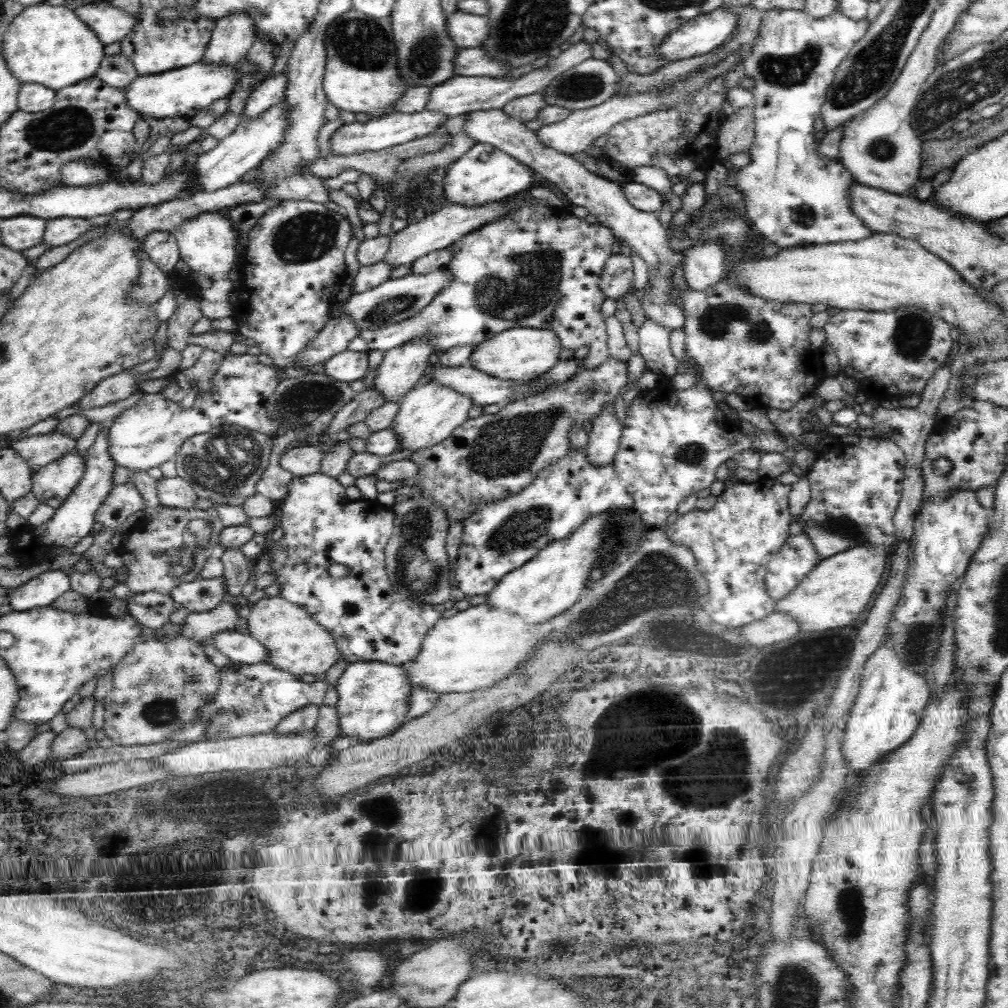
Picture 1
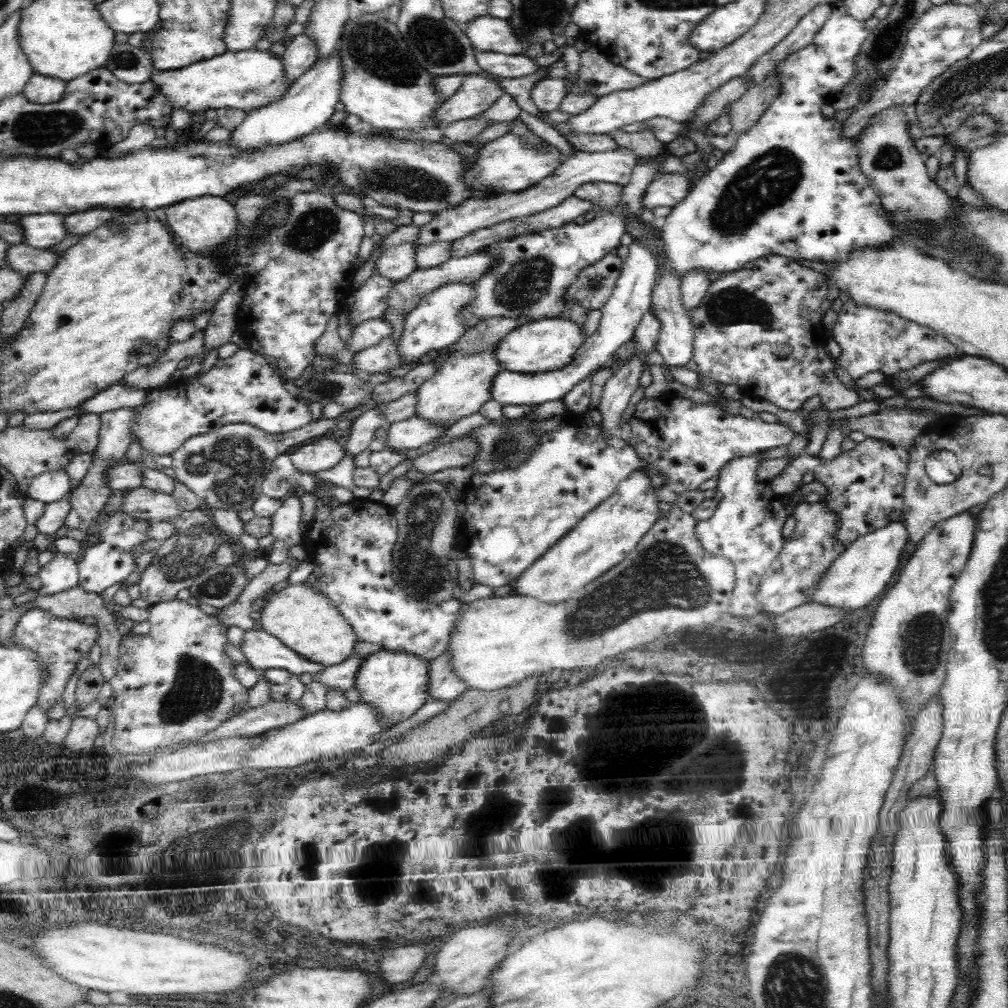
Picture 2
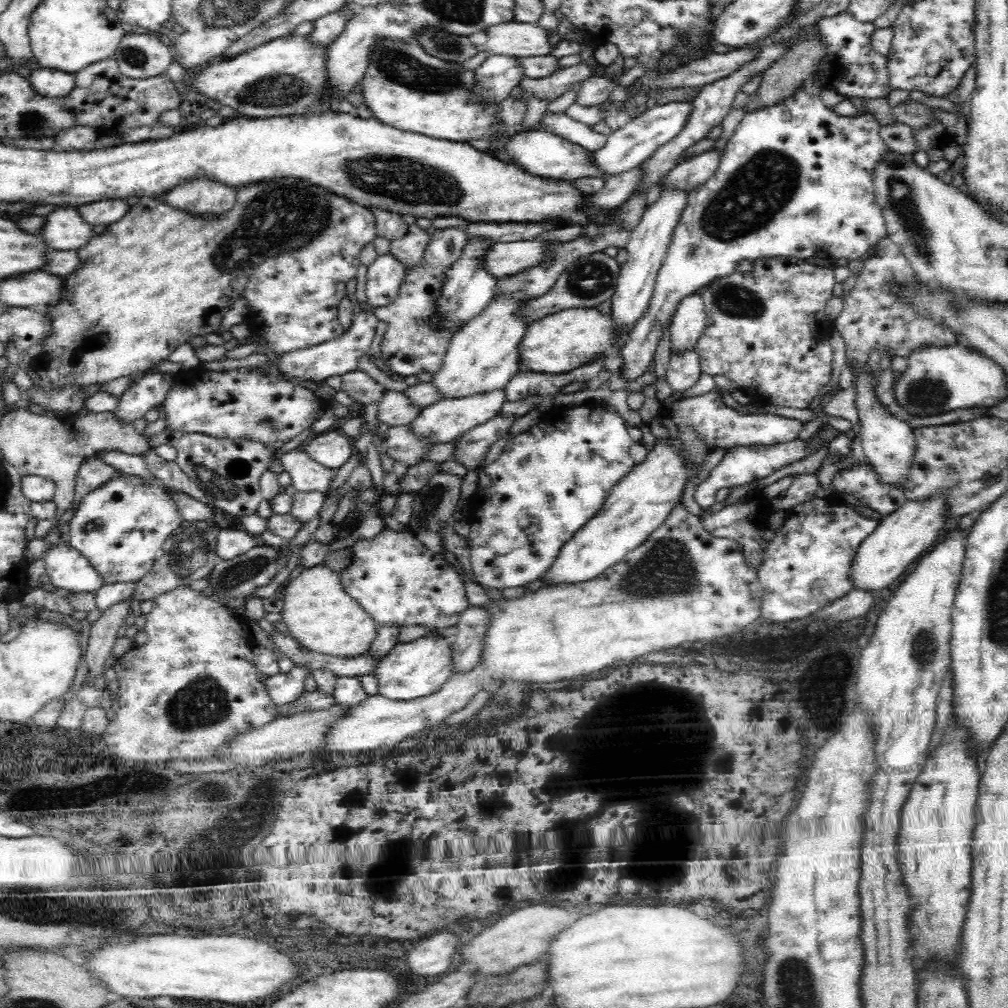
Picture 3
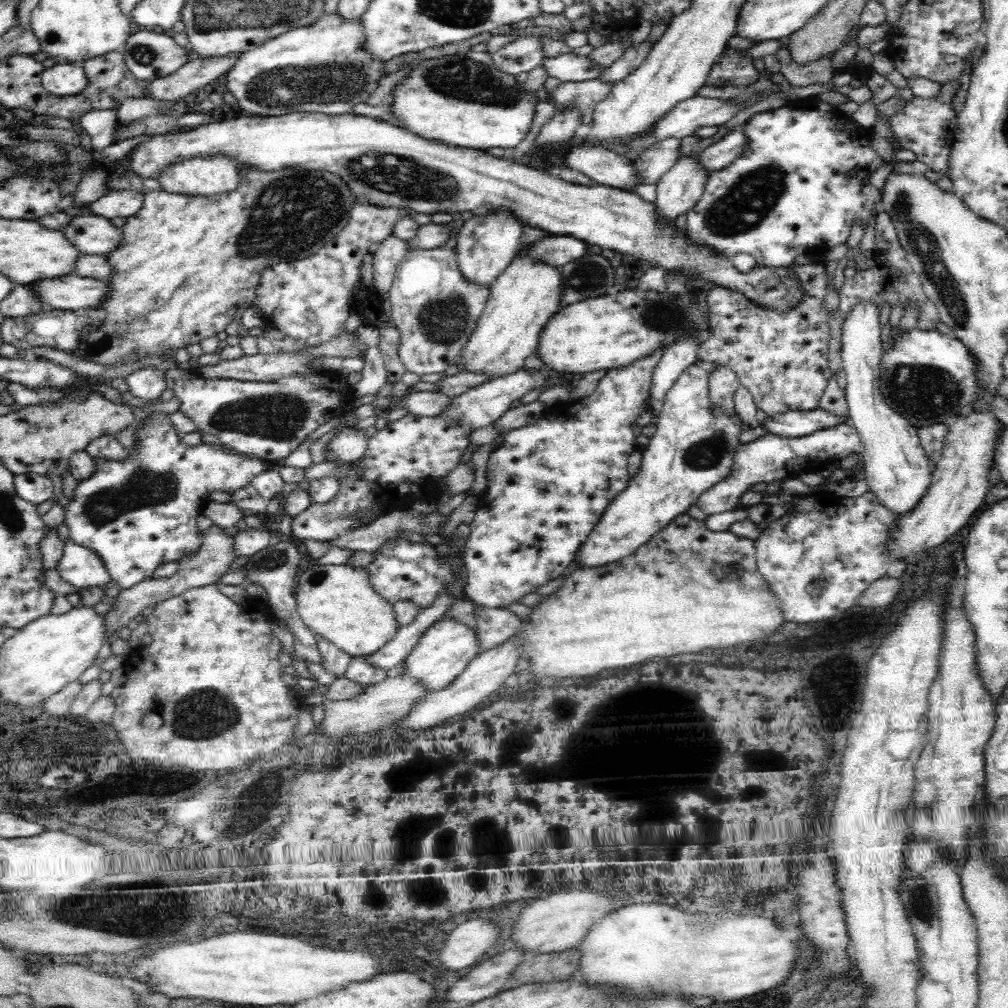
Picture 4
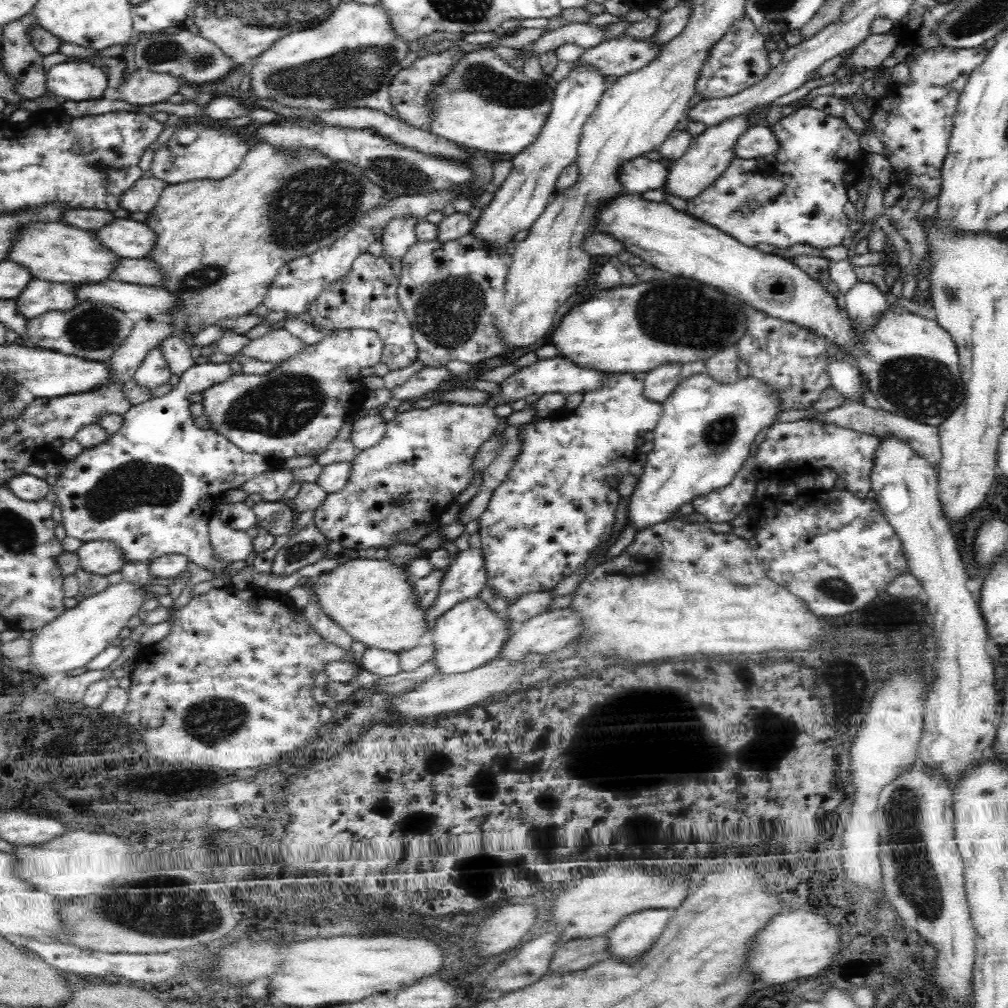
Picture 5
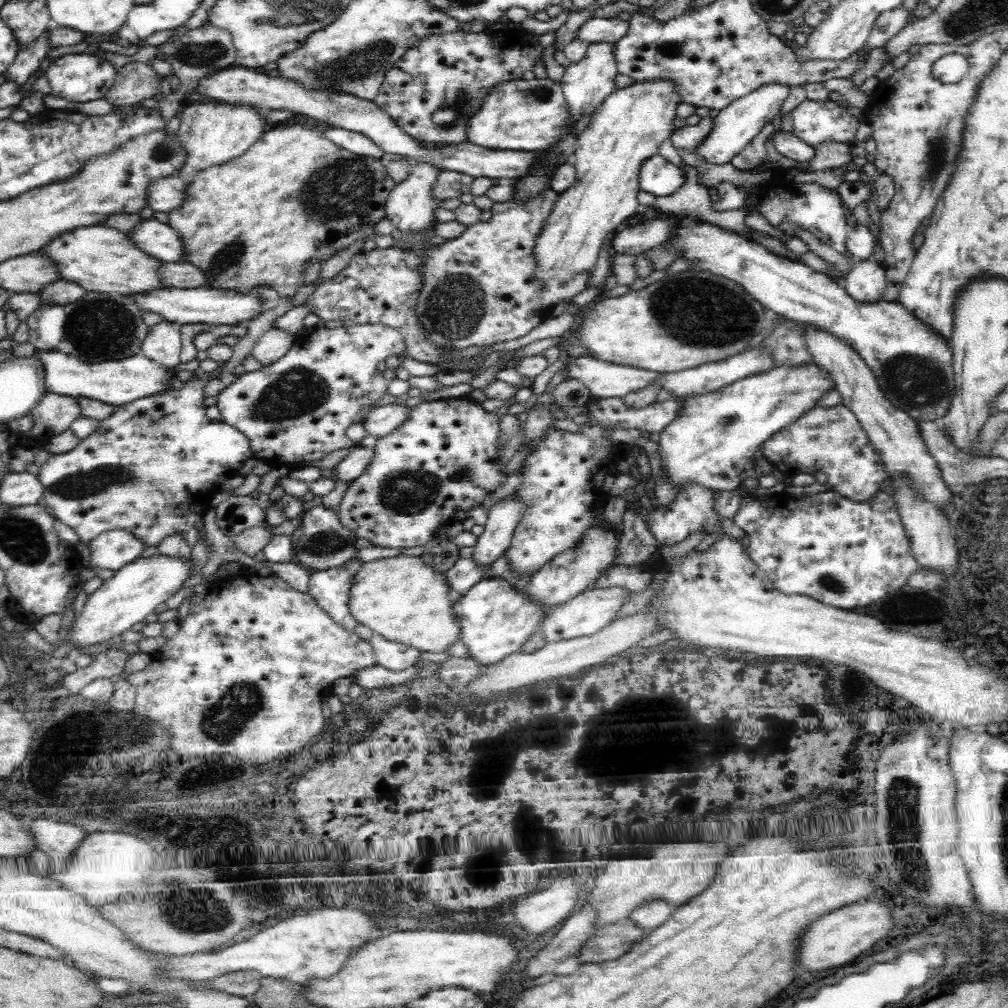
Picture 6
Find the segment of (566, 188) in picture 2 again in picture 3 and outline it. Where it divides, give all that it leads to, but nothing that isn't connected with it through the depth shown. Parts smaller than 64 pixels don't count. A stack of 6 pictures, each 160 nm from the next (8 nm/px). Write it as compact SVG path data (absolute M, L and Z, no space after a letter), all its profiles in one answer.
M674 101L649 108L648 112L642 116L637 116L636 120L615 125L615 131L607 136L604 146L600 150L592 152L594 163L608 177L638 167L656 148L666 144L668 140L672 140L682 130L690 112L692 112L692 103Z

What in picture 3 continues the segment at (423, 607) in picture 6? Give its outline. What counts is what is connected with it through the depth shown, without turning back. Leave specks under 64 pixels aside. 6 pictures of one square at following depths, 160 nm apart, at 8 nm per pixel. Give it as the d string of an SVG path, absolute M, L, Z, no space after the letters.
M322 565L303 569L280 593L283 607L279 612L281 623L278 626L304 650L354 658L367 652L371 646L378 625L351 596L347 595L342 578L336 570Z

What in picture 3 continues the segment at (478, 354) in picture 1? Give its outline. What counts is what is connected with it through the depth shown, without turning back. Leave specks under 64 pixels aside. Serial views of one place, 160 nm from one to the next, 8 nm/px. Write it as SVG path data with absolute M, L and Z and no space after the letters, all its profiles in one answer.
M595 308L565 309L528 324L527 332L519 345L519 363L522 365L522 369L528 371L563 374L574 368L582 367L583 364L591 363L592 360L604 358L608 352L622 351L623 344L627 342L626 336L628 334L620 334L619 330L615 328L614 318L611 315L604 316Z

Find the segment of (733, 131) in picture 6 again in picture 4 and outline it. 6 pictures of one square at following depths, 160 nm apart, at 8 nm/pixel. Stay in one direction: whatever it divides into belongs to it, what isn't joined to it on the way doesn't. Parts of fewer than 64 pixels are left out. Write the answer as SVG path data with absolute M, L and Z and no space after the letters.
M698 156L678 159L672 165L672 168L669 168L668 172L665 172L664 176L661 176L656 183L657 197L653 203L655 204L659 220L674 223L678 216L687 214L691 208L694 208L694 205L702 196L704 184L707 183L707 175L706 170L699 164Z

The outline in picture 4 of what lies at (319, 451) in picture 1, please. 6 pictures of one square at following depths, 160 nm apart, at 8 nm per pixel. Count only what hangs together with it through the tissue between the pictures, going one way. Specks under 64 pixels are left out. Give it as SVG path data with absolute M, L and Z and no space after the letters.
M346 429L336 433L324 446L325 460L336 464L348 464L363 458L367 448L364 431Z

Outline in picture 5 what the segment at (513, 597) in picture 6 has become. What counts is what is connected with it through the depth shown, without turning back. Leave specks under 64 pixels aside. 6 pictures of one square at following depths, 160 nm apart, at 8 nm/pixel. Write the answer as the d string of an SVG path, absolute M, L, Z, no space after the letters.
M473 597L460 601L436 620L430 632L432 656L429 661L442 675L468 672L496 659L511 631L507 620L490 612L482 600Z

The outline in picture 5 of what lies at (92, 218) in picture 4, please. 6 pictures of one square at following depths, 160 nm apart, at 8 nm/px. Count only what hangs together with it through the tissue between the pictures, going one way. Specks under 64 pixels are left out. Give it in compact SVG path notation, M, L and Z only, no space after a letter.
M119 218L112 220L110 224L104 224L96 230L88 230L94 232L98 237L98 241L104 248L111 250L113 253L124 259L144 258L151 252L151 248L155 246L156 233L152 231L146 223L140 223L130 218Z

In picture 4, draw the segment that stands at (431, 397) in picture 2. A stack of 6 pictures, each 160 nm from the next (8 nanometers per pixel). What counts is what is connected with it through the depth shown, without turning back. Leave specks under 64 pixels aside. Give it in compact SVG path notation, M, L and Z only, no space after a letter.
M526 246L520 255L512 259L508 268L489 287L489 296L476 322L467 347L456 360L460 371L501 377L523 369L524 360L537 350L540 334L548 319L560 311L562 278L559 266L546 265L526 256Z

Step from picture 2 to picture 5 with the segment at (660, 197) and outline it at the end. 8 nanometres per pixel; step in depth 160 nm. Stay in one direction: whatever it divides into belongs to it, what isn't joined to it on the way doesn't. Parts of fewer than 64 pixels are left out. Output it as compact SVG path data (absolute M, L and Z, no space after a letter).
M766 123L750 126L735 142L735 158L756 159L776 152L776 137Z

